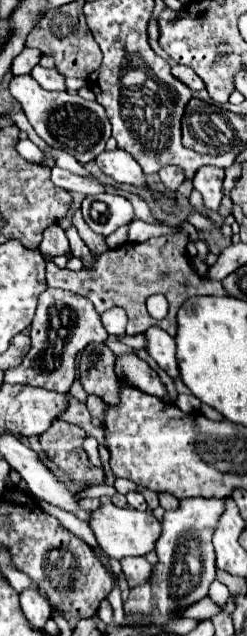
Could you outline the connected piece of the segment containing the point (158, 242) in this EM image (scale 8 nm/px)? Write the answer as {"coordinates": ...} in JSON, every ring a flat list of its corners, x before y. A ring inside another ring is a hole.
{"coordinates":[[180,230,170,236,150,238,142,244,126,244,118,250,108,250,106,254,98,256,94,272,92,270,70,272,66,268,58,268,52,262,46,262,46,280,48,286,70,290,74,294,88,298,100,314,114,306,124,308,128,314,126,334,130,336,144,334,150,326,158,326,166,330,170,336,176,336,176,312,182,306,182,302,186,302,192,296,208,296,208,294,226,296,222,282,210,282,192,270,186,244,188,244,186,230],[152,294,164,294,168,298,170,310,164,320,154,320,146,310,146,300]]}

